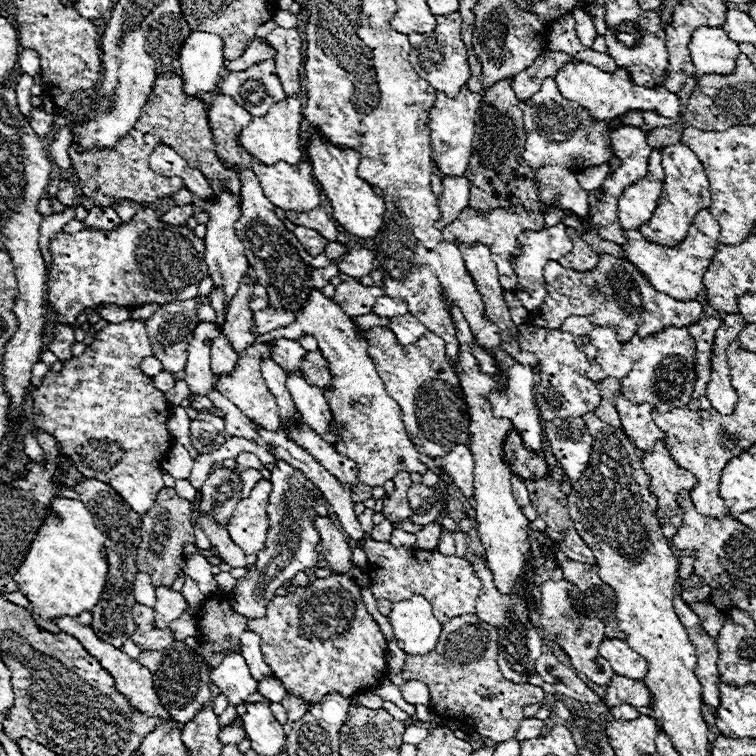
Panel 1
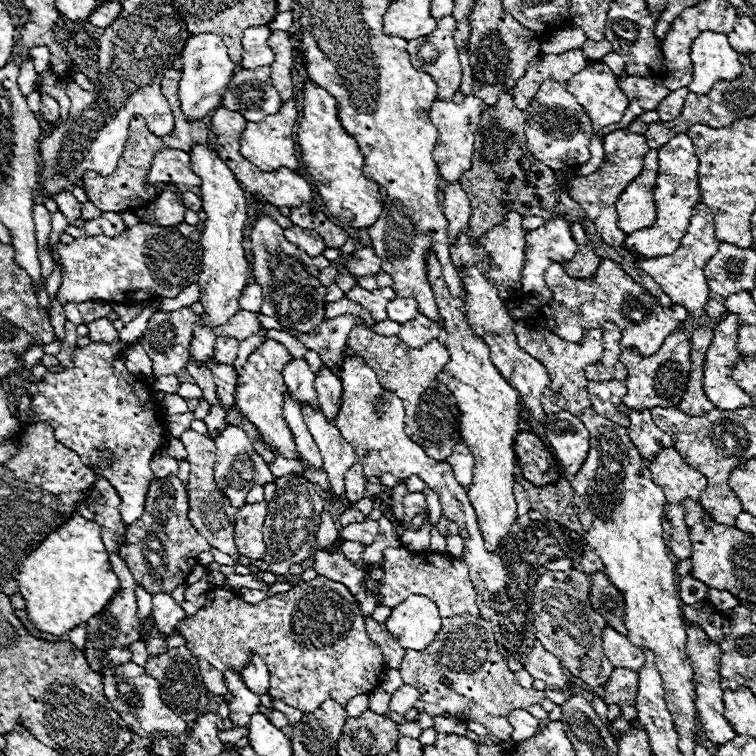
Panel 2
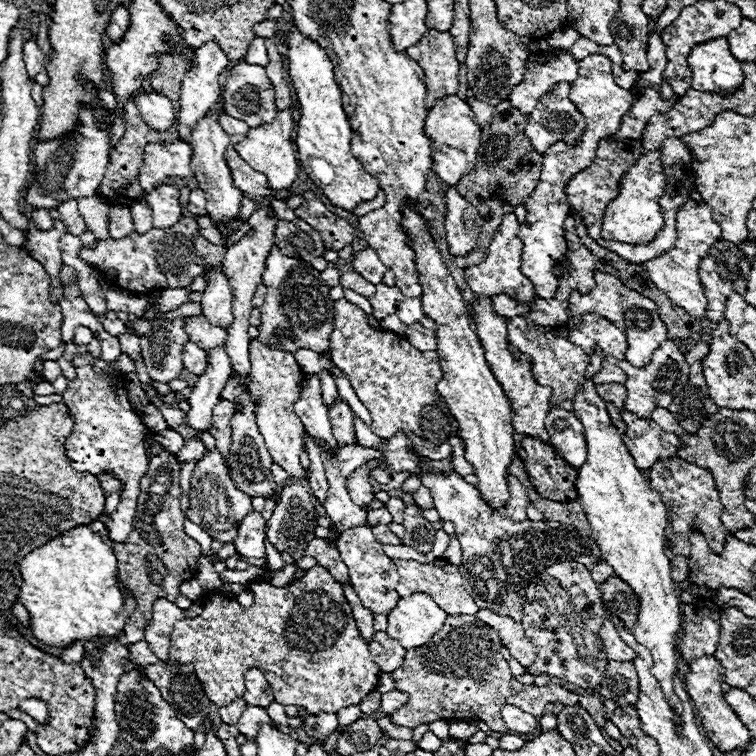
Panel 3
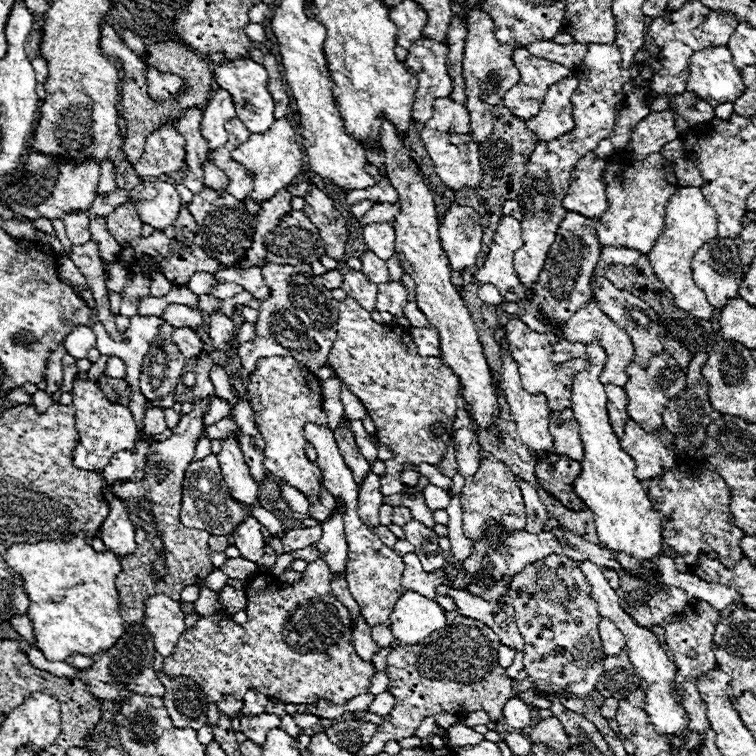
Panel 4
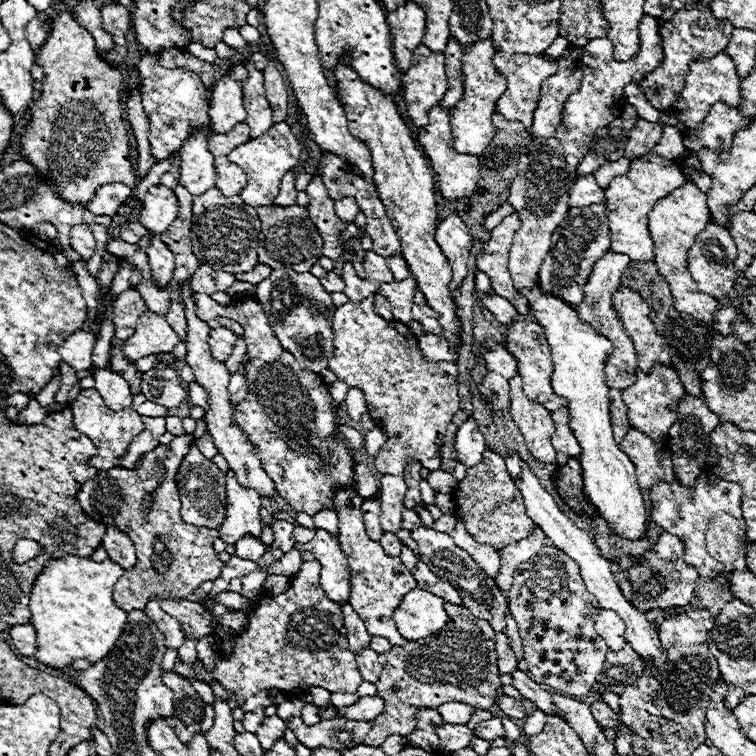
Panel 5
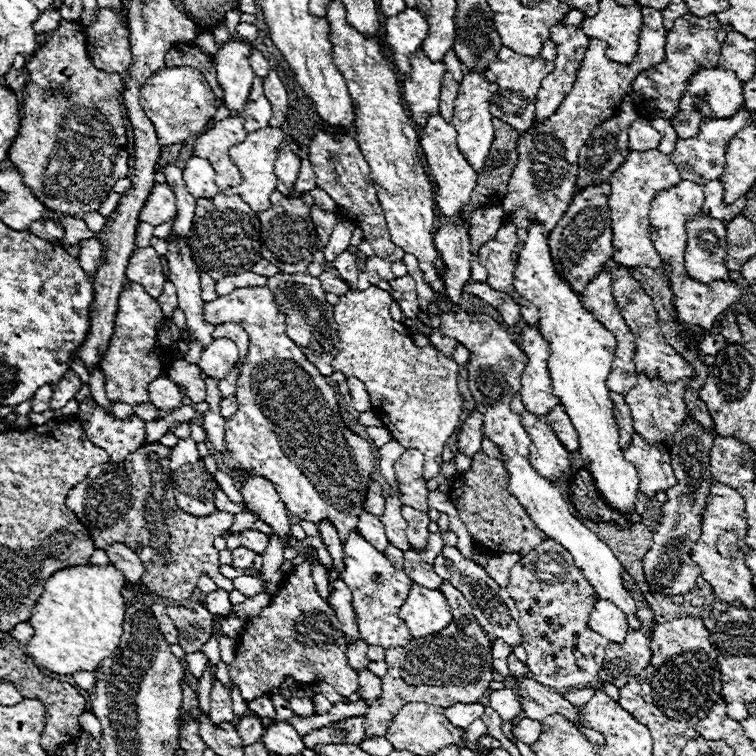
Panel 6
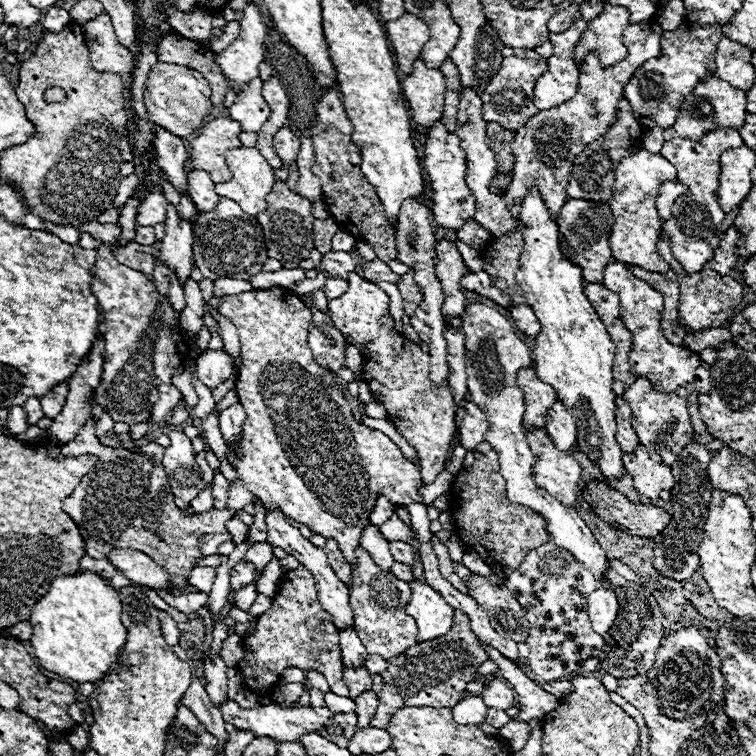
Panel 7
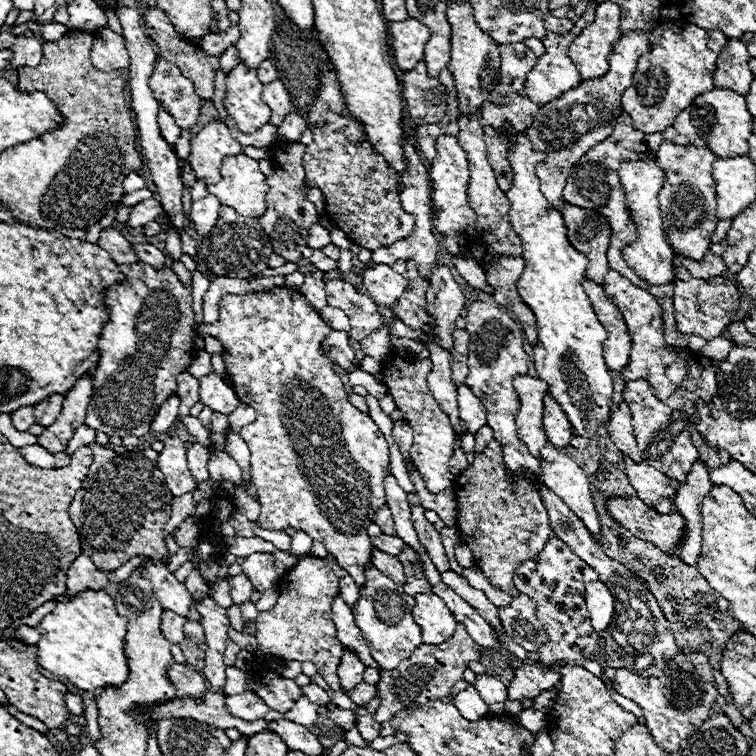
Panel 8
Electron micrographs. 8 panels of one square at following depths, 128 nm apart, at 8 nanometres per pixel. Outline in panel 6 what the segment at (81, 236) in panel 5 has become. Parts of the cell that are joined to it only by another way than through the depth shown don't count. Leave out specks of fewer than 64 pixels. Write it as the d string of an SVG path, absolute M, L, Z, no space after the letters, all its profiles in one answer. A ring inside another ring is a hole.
M88 238L80 242L80 266L84 272L88 272L88 278L94 280L94 274L100 266L100 258L102 258L102 244L98 238Z

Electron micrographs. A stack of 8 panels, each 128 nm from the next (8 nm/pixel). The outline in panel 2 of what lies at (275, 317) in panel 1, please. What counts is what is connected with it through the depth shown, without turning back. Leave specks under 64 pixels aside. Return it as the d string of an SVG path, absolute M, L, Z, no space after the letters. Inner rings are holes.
M240 310L236 312L230 322L226 322L224 326L216 328L214 334L216 336L232 336L232 338L248 338L250 334L262 330L260 326L260 320L258 320L258 314L252 314L252 312L246 312L246 310Z

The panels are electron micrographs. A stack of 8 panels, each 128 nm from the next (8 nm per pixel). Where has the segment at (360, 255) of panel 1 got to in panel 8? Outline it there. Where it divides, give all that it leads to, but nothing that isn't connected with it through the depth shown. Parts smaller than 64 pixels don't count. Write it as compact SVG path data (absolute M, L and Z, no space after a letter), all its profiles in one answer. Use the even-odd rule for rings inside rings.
M376 264L364 270L362 278L364 278L362 284L372 294L374 302L386 308L390 308L400 298L400 294L408 288L408 280L386 264ZM382 324L376 332L372 332L370 336L366 336L362 342L362 352L366 356L376 358L378 362L384 362L384 358L390 354L390 336L388 336L388 328Z

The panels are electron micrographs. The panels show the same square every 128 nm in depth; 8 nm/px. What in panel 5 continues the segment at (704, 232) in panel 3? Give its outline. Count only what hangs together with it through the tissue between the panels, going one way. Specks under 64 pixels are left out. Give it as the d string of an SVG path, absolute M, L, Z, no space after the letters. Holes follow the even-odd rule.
M686 182L684 186L680 186L678 190L668 194L666 198L662 198L652 208L650 234L654 240L654 262L658 266L658 272L664 276L664 280L670 286L670 292L674 296L674 308L678 312L692 314L694 318L710 324L714 320L714 314L720 308L720 304L716 298L702 294L688 272L688 246L694 244L700 230L704 230L708 226L708 222L712 220L706 200L708 200L708 196L704 192L700 192L694 184Z

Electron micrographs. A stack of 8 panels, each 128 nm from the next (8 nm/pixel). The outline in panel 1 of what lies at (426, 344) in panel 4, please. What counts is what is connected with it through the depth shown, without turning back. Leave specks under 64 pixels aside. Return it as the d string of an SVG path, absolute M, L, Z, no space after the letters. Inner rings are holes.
M412 314L390 318L390 330L396 334L396 338L400 338L400 344L416 342L420 336L428 332L428 328L420 324Z

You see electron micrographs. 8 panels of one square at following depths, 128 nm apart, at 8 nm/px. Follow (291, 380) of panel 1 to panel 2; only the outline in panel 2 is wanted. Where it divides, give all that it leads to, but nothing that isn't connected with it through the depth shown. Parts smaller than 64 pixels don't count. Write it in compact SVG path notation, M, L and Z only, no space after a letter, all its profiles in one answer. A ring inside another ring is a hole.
M304 402L302 416L304 416L304 422L306 422L316 446L322 452L324 470L328 474L332 490L346 498L346 494L344 494L344 476L342 474L348 470L348 466L352 466L356 462L354 448L342 438L336 424L330 422L324 416L322 410L316 412L310 402Z

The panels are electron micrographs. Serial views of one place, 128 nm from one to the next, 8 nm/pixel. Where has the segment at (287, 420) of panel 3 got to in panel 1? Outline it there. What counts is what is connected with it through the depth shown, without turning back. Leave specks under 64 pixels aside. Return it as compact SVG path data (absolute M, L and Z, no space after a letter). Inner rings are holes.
M250 344L246 350L242 350L238 354L238 362L234 366L234 370L230 374L222 374L214 380L214 388L228 398L232 404L236 404L236 408L246 414L250 420L254 420L256 424L260 424L266 430L278 432L280 430L280 416L278 416L278 406L276 406L276 398L270 394L268 386L264 384L264 378L260 374L260 360L264 358L264 354L272 354L268 344Z

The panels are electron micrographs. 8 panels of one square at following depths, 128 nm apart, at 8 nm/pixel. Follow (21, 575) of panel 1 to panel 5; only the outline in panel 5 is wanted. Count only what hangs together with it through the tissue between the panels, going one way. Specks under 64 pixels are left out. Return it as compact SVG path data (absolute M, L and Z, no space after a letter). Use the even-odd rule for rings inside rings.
M18 540L14 544L14 550L12 550L12 562L28 562L36 556L40 556L44 552L44 548L40 548L40 544L36 540ZM72 554L44 564L30 592L30 622L38 634L38 662L48 666L64 666L78 658L98 662L112 650L126 624L126 612L112 600L112 588L122 572L124 568L110 558L94 562Z

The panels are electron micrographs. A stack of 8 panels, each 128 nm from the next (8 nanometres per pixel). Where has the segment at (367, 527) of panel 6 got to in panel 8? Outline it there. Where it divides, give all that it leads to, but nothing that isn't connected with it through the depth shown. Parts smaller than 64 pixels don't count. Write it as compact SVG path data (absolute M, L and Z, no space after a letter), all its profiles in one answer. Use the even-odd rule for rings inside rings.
M374 548L374 550L372 550L372 564L374 564L378 570L382 570L384 574L388 574L388 578L392 578L394 582L404 584L402 564L398 562L396 556L392 556L392 554L384 554L382 550Z

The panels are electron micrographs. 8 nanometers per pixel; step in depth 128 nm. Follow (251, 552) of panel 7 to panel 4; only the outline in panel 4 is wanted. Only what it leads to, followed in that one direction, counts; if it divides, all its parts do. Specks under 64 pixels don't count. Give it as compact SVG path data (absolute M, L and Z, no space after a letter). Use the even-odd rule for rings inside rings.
M228 436L226 440L222 440L222 450L218 454L218 462L222 466L224 482L226 482L228 490L232 490L232 498L240 498L244 502L244 506L248 506L248 510L250 510L254 500L258 500L258 486L250 478L248 466L244 464L242 452L240 452L234 436Z

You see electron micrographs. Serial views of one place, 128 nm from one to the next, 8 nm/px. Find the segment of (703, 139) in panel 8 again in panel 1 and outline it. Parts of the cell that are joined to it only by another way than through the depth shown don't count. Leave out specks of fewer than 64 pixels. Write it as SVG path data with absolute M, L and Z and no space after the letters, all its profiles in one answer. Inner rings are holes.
M698 26L690 40L690 54L696 66L696 76L730 74L736 68L740 48L722 28Z

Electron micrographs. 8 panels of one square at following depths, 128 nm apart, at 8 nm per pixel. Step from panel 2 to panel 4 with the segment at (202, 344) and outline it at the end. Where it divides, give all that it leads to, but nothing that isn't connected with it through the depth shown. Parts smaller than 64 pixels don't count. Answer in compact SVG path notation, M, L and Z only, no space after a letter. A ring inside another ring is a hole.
M216 90L210 96L210 100L206 102L202 116L204 118L200 122L200 132L208 140L208 148L212 152L218 146L224 146L228 142L228 132L226 132L224 124L228 120L236 118L236 110L234 110L234 102L232 102L230 94L224 90ZM210 158L202 164L202 174L204 174L204 186L206 188L212 188L216 192L226 192L228 178L226 178L226 174L222 170L216 168L216 164ZM212 312L210 314L210 322L208 322L208 334L210 334L210 340L212 340L212 346L218 350L218 352L224 352L228 348L228 342L234 334L234 322L222 314L222 312Z

